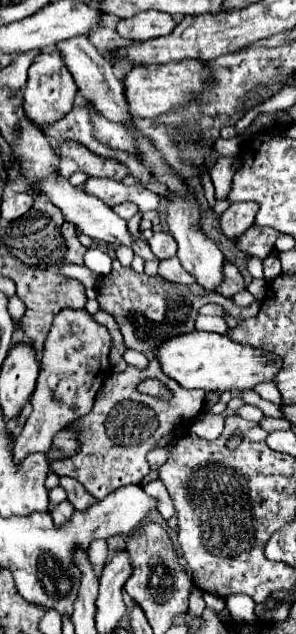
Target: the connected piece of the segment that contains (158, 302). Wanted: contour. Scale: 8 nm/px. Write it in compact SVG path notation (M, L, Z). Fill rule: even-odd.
M113 259L113 271L101 277L97 287L99 307L115 317L125 337L125 345L147 355L151 355L159 341L165 341L165 337L189 333L195 329L199 307L211 303L211 299L205 295L209 295L209 291L197 283L173 285L159 275L149 277L145 273L135 273L131 267L123 267L117 259Z

